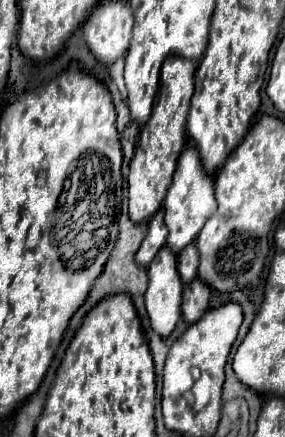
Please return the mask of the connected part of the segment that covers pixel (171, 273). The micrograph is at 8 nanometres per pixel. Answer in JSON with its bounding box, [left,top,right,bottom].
[145,246,181,336]

